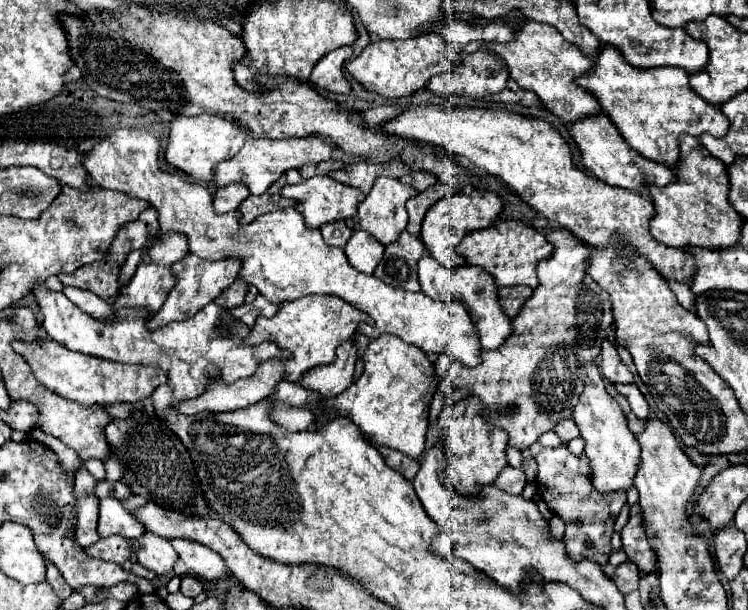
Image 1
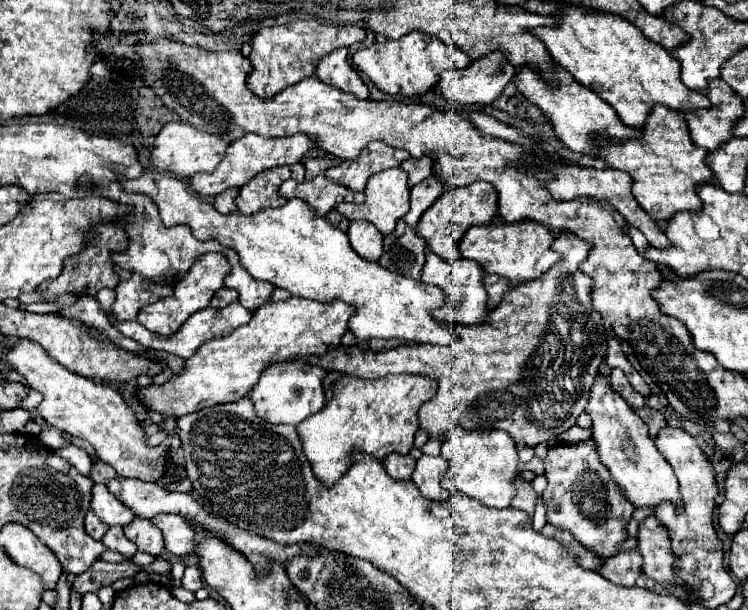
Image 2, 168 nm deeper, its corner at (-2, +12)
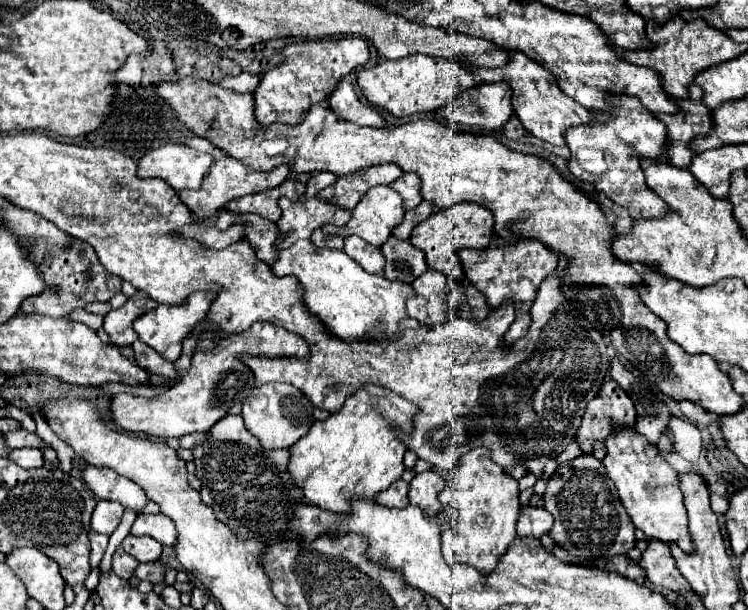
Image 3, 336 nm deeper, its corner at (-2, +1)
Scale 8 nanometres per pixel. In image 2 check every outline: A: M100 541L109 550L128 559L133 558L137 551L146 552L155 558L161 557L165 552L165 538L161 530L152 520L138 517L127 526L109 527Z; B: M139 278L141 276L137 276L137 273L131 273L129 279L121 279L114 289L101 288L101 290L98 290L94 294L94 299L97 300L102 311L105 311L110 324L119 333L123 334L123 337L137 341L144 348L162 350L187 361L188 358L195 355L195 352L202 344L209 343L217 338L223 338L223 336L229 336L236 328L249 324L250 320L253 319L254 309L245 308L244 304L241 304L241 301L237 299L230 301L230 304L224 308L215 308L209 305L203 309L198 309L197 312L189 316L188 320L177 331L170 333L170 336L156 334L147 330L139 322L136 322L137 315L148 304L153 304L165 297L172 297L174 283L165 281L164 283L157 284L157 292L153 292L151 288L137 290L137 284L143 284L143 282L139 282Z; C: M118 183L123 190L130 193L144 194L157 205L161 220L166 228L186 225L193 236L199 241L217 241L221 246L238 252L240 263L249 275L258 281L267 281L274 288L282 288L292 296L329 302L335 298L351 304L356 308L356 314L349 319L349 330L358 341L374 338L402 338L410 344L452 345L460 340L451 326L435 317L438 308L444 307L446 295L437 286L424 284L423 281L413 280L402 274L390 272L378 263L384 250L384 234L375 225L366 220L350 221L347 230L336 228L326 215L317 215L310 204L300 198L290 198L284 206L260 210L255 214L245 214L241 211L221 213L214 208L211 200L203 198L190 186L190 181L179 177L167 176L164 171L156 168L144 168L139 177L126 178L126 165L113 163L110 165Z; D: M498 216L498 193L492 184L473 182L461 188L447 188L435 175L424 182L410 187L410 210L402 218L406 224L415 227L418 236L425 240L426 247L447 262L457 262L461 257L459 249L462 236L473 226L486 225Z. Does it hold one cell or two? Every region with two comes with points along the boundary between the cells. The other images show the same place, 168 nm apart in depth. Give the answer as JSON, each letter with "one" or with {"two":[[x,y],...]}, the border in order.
{"A":{"two":[[124,526],[123,533],[135,544],[138,550]]},"B":{"two":[[114,289],[115,298],[111,308],[112,313],[120,320],[135,321]]},"C":{"two":[[346,231],[350,246],[362,257],[377,262]]},"D":{"two":[[445,188],[420,216],[415,227]]}}

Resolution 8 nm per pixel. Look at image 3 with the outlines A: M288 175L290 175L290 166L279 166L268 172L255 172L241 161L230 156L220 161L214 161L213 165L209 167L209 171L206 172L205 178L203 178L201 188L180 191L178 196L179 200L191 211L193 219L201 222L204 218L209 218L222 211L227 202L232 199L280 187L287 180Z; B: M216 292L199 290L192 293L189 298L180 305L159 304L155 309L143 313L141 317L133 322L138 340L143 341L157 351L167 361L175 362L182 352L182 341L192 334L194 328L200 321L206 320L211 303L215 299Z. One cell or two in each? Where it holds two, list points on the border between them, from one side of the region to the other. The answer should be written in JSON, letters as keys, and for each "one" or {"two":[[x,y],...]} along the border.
{"A":"one","B":"one"}

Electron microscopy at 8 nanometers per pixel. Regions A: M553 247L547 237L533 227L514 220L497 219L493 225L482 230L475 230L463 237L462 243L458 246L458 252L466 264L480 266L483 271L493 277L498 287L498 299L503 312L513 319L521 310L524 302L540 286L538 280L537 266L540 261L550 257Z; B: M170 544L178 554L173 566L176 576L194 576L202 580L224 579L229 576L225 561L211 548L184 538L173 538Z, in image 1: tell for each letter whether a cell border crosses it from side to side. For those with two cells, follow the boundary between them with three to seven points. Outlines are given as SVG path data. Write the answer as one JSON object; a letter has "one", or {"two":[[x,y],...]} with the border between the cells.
{"A":{"two":[[498,287],[523,284],[532,289]]},"B":"one"}

